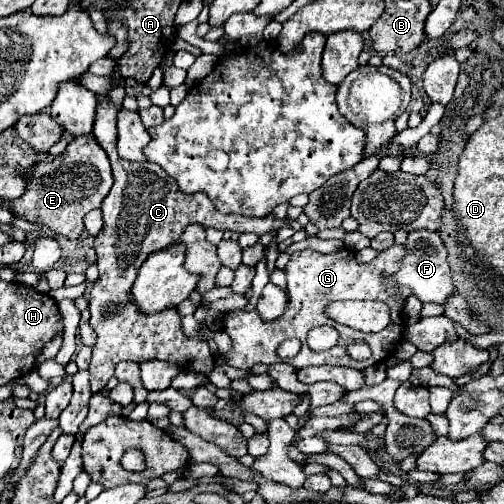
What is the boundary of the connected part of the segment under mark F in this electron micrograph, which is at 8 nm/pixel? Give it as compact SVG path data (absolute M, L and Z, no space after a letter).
M415 230L409 234L405 246L409 248L409 254L401 258L401 270L395 274L397 284L409 288L411 294L415 294L421 302L443 304L445 298L453 294L453 282L451 282L451 270L447 264L447 250L439 232Z

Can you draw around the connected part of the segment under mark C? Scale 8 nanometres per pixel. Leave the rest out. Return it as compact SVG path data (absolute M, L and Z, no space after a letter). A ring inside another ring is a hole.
M119 84L111 92L107 92L107 96L111 98L109 104L101 104L103 96L99 96L97 116L93 126L97 142L109 154L115 178L115 184L101 206L105 226L95 238L99 278L89 294L89 310L91 310L89 324L97 332L97 344L93 348L93 358L89 366L93 394L107 386L107 382L113 378L117 362L121 360L131 360L141 364L145 360L157 358L177 364L181 370L191 370L205 376L211 374L215 358L209 352L207 342L187 338L183 334L177 310L169 308L169 312L161 312L159 318L143 318L141 312L137 312L137 308L133 308L133 302L129 300L129 288L133 286L137 268L147 260L147 256L151 252L163 250L165 246L173 244L177 236L181 236L187 224L203 224L217 230L241 232L241 216L217 212L205 192L185 194L179 190L177 182L163 172L161 166L153 162L131 162L117 154L115 114L123 102L125 90ZM195 208L199 208L201 212L201 218L197 218L201 222L193 220Z

